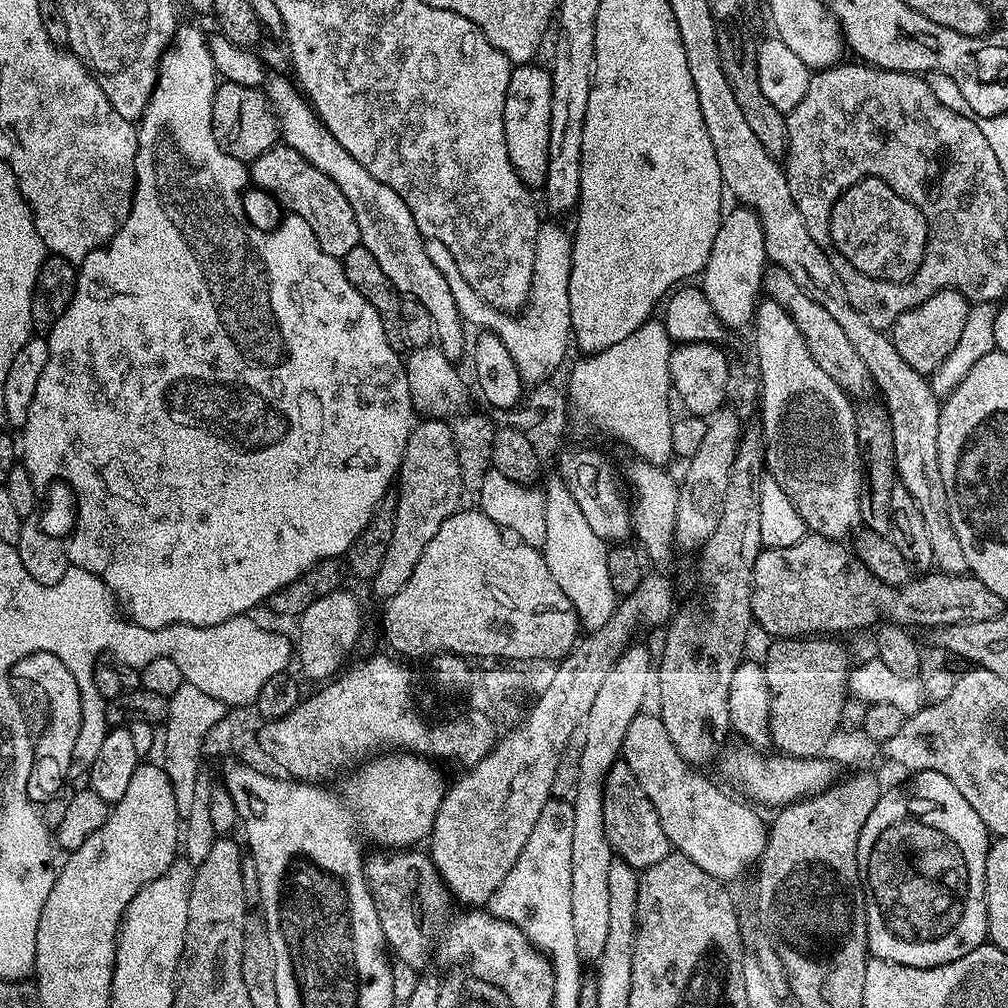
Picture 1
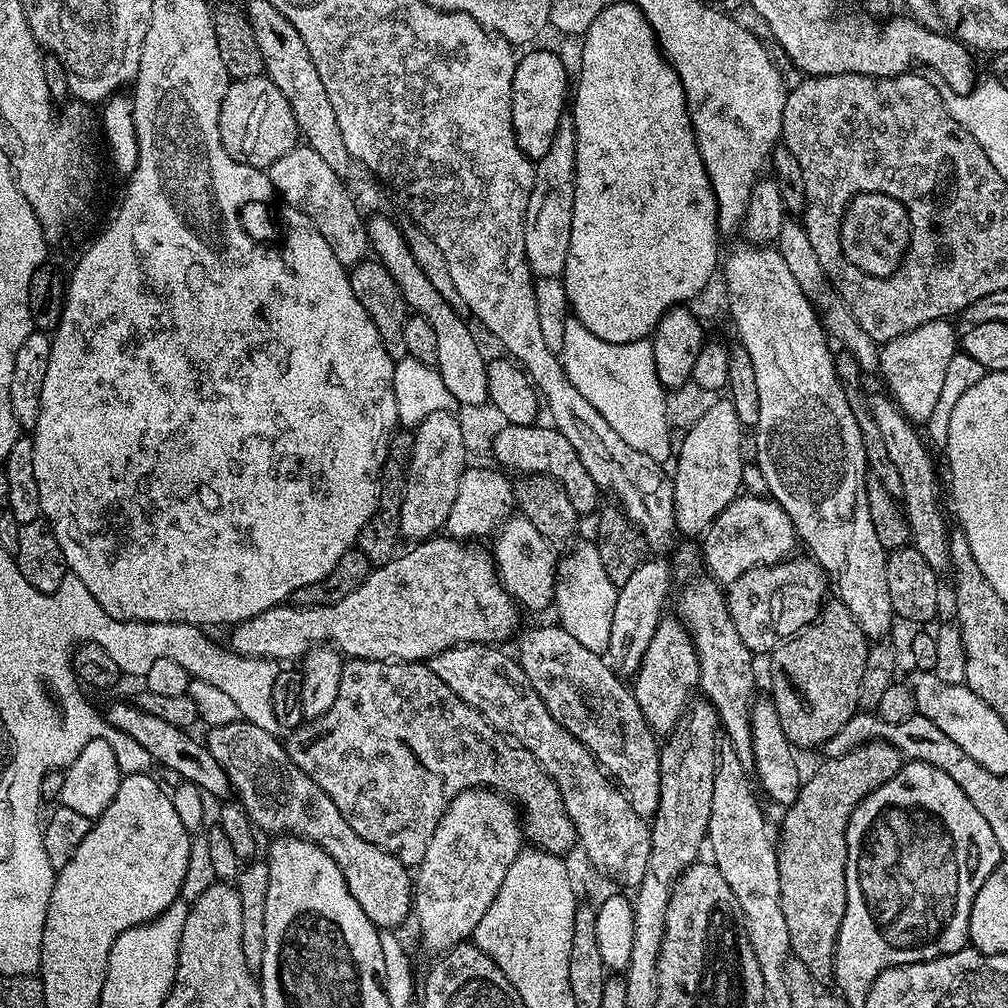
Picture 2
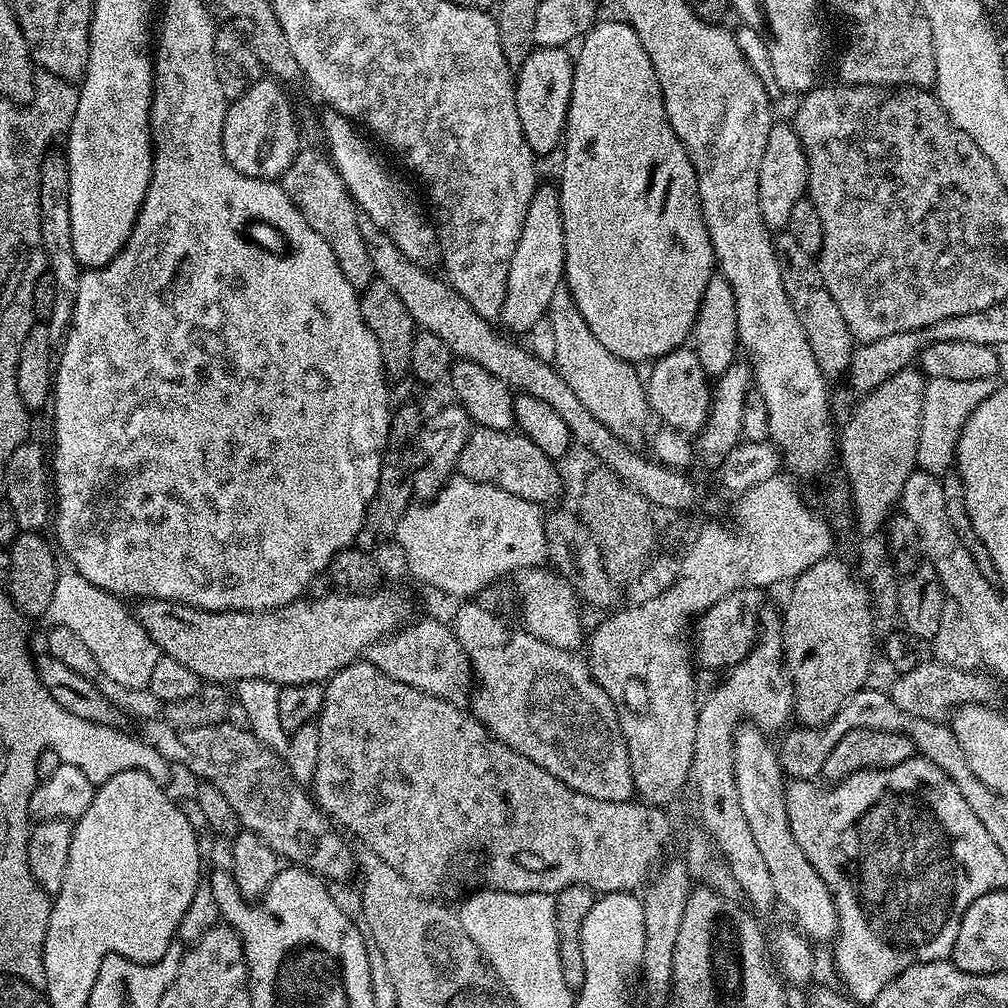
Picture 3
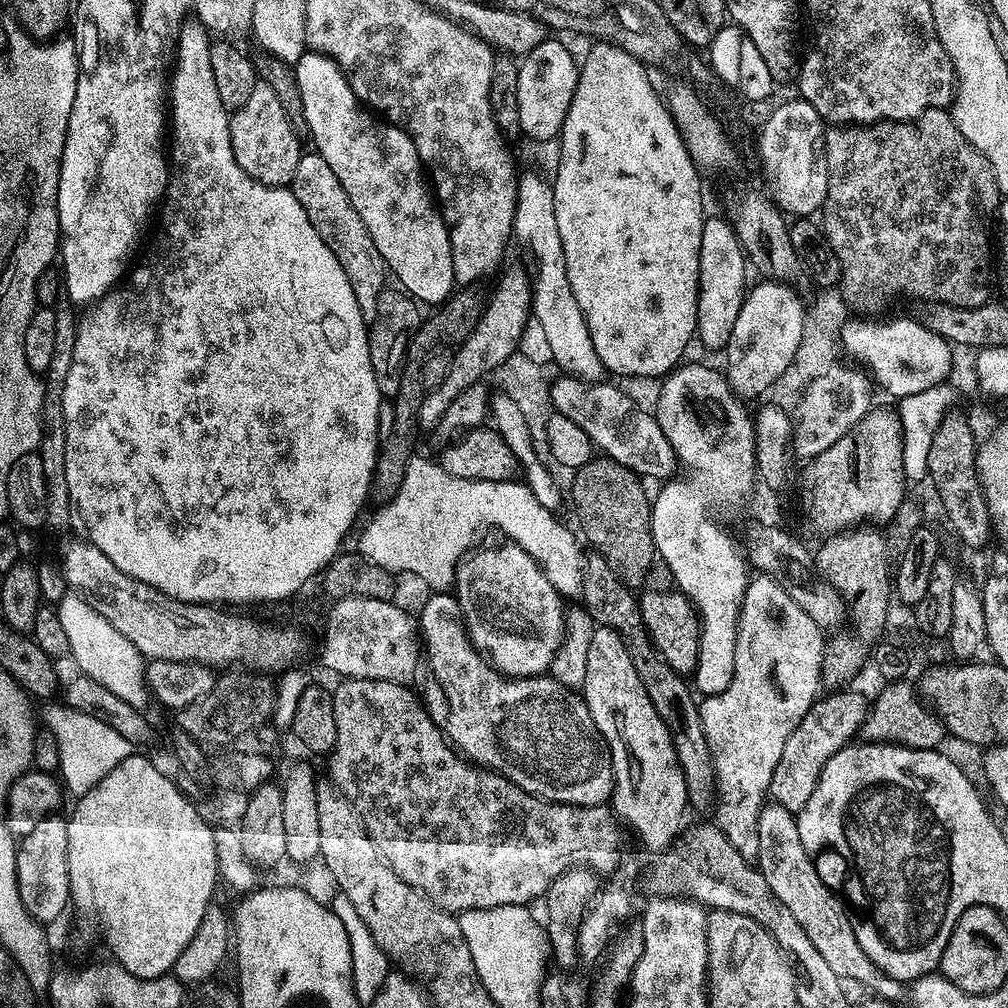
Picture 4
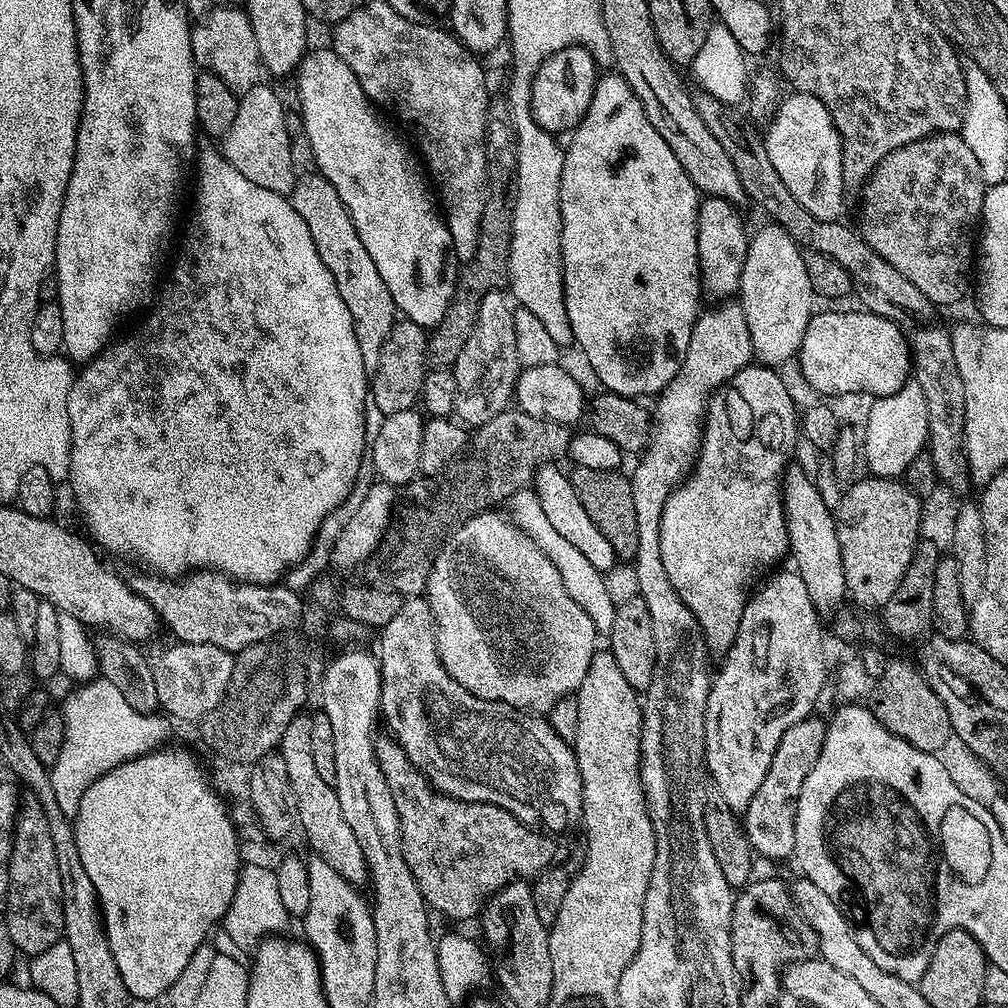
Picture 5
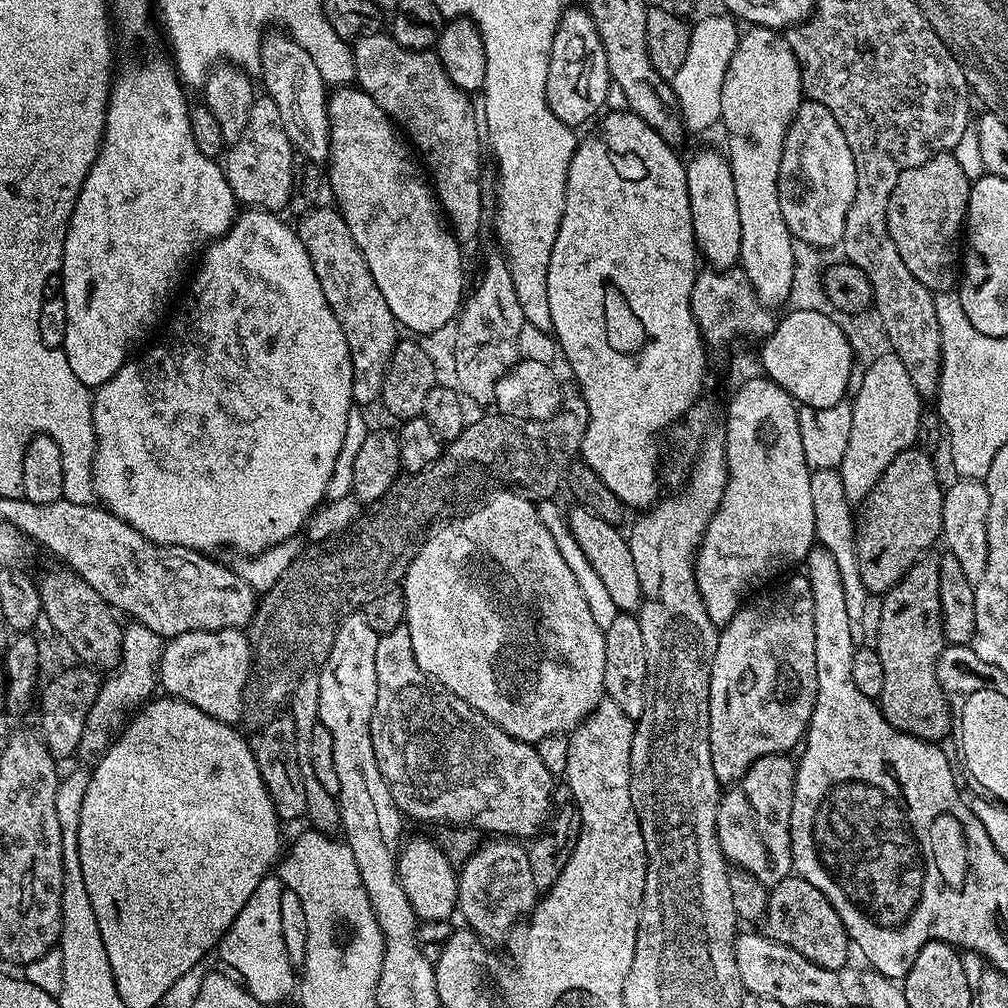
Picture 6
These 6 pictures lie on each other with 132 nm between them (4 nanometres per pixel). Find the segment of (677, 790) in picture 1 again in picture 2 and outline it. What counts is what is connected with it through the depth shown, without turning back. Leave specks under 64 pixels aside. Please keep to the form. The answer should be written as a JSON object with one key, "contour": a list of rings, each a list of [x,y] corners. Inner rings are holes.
{"contour":[[[528,628],[523,632],[524,629],[518,636],[518,663],[526,678],[530,678],[530,686],[538,690],[546,710],[587,746],[600,767],[614,778],[626,802],[634,806],[634,814],[655,816],[660,797],[658,740],[648,727],[631,687],[612,672],[601,653],[586,650],[564,628]]]}

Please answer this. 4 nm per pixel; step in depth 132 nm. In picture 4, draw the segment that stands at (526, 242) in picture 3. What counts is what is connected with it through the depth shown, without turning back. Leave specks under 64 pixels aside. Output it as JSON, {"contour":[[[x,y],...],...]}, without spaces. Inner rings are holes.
{"contour":[[[507,268],[499,273],[500,281],[492,296],[490,294],[487,299],[478,326],[474,326],[470,338],[463,340],[453,351],[456,353],[451,353],[446,378],[438,387],[425,391],[418,417],[421,429],[435,429],[442,414],[446,414],[446,406],[450,406],[450,402],[454,402],[454,398],[458,398],[462,390],[481,383],[485,379],[484,375],[492,374],[506,358],[510,358],[519,349],[522,330],[532,316],[532,277],[520,268]]]}

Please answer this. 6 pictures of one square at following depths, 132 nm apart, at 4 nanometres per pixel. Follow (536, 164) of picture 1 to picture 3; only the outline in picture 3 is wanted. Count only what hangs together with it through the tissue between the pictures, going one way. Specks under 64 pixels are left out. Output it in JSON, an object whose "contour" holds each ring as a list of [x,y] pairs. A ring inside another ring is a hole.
{"contour":[[[533,47],[531,54],[522,62],[522,66],[515,73],[516,82],[516,109],[518,122],[522,122],[522,134],[530,146],[530,150],[537,157],[548,156],[552,151],[561,147],[564,138],[564,124],[568,120],[568,107],[572,93],[572,65],[571,55],[567,56],[564,48]]]}

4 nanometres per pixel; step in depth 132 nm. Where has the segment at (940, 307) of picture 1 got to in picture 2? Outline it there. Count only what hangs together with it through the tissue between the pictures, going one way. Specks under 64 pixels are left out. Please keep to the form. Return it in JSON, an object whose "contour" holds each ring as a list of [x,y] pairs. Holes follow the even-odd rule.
{"contour":[[[947,319],[931,320],[890,342],[879,345],[879,375],[884,375],[887,395],[897,408],[912,422],[926,422],[934,414],[934,406],[946,383],[946,369],[950,358],[958,354],[958,332]]]}

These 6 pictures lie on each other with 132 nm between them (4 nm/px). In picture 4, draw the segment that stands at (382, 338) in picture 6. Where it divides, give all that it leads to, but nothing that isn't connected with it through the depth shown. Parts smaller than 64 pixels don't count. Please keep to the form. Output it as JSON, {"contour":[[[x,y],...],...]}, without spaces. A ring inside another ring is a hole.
{"contour":[[[305,151],[298,162],[298,170],[294,170],[290,187],[294,198],[302,202],[302,210],[306,210],[310,226],[318,230],[322,242],[326,242],[334,258],[338,258],[338,263],[346,273],[346,279],[350,281],[350,290],[354,290],[354,298],[358,301],[365,321],[370,322],[376,313],[378,294],[382,294],[386,287],[386,265],[382,254],[378,254],[378,246],[374,246],[374,238],[370,238],[370,230],[366,230],[366,222],[358,218],[358,210],[354,210],[346,190],[342,190],[338,174],[330,170],[326,158],[322,158],[319,152]]]}

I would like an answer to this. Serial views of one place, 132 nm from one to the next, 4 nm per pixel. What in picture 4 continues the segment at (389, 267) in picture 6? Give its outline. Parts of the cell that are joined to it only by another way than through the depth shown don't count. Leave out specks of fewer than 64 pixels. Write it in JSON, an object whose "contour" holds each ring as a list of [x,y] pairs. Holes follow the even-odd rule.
{"contour":[[[306,50],[302,58],[298,58],[294,71],[308,123],[308,136],[316,143],[313,144],[315,151],[326,158],[330,170],[338,174],[342,190],[346,190],[354,210],[358,210],[358,218],[366,222],[366,230],[370,230],[370,238],[374,238],[374,246],[378,246],[378,254],[382,254],[387,271],[391,275],[393,272],[397,280],[395,283],[421,305],[443,304],[452,295],[456,284],[450,234],[413,140],[401,128],[382,121],[364,109],[342,70],[326,54]]]}

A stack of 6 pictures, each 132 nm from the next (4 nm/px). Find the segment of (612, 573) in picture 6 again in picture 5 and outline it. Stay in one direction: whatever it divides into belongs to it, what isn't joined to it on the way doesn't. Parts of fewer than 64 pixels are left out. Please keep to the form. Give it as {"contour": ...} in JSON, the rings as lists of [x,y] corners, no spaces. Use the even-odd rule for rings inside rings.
{"contour":[[[549,462],[541,464],[536,469],[536,474],[532,477],[530,484],[538,502],[542,505],[546,519],[554,525],[554,531],[560,537],[567,538],[590,561],[590,566],[608,572],[610,568],[618,564],[614,546],[610,546],[610,541],[602,535],[602,530],[598,530],[598,526],[590,522],[590,514],[586,514],[586,506],[582,506],[582,498],[578,498],[578,490],[574,490],[571,475],[567,471],[563,472],[558,465],[559,463]]]}

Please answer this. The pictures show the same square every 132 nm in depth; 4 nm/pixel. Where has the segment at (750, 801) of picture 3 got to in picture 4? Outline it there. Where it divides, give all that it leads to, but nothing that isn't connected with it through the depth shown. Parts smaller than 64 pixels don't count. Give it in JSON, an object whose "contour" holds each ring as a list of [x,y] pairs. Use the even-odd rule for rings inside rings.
{"contour":[[[774,803],[761,808],[758,818],[758,850],[758,867],[766,882],[770,882],[770,890],[774,890],[774,894],[778,894],[778,902],[782,902],[782,906],[786,906],[786,910],[798,918],[802,930],[806,930],[806,938],[814,942],[818,954],[822,954],[822,959],[830,965],[834,974],[840,976],[841,981],[857,980],[873,988],[876,991],[873,993],[879,999],[889,1002],[895,1002],[903,992],[905,995],[905,985],[876,968],[862,946],[858,946],[847,907],[843,899],[822,882],[813,857],[802,846],[793,813]]]}

